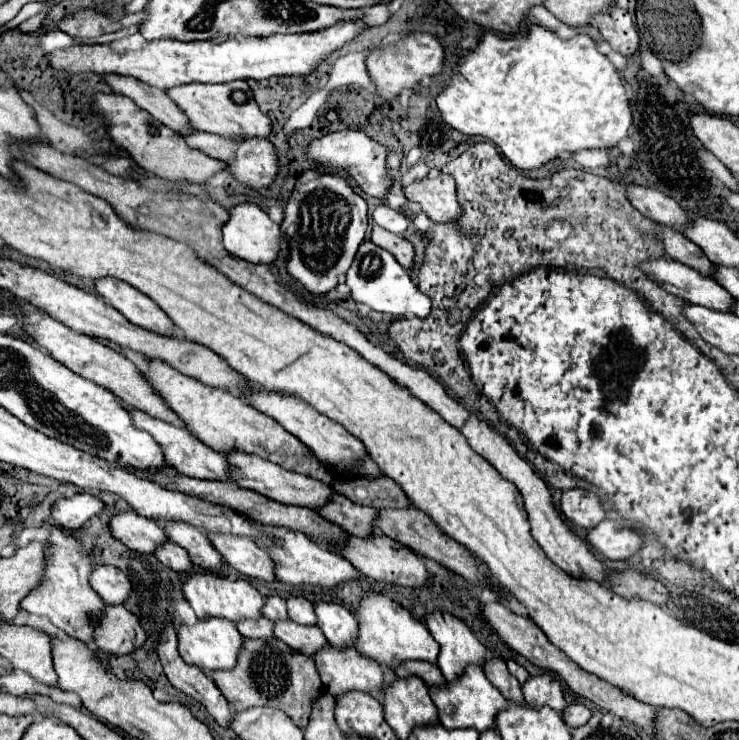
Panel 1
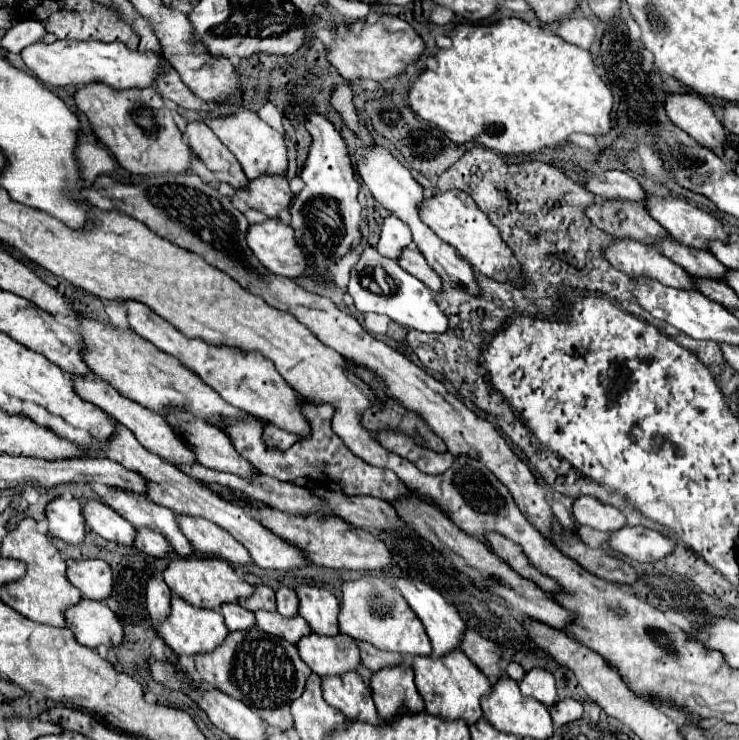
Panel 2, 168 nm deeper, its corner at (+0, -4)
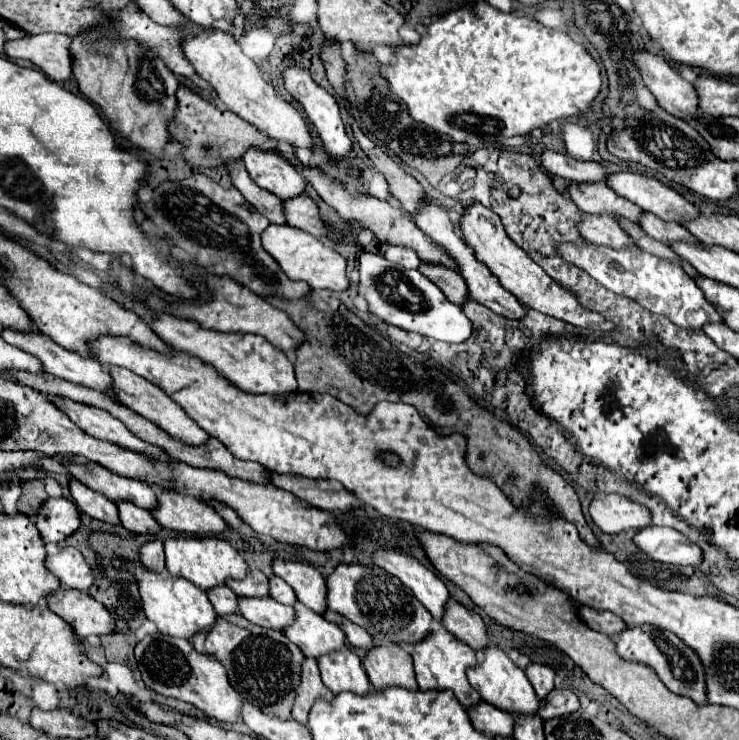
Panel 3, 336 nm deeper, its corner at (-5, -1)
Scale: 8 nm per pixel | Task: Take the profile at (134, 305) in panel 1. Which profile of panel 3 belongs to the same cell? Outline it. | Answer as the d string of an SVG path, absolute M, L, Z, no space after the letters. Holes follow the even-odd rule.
M161 313L151 321L151 329L171 345L171 349L181 353L191 353L203 363L217 369L221 377L231 381L237 389L251 395L283 395L297 391L293 363L283 351L273 347L261 335L243 335L243 333L219 333L199 327L195 321L179 319L169 313Z

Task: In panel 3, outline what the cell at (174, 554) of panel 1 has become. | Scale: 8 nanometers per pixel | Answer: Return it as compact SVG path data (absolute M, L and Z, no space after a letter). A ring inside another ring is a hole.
M121 501L119 505L119 519L121 519L121 525L135 533L135 535L157 535L161 531L159 523L153 519L153 515L145 509L139 509L137 505L129 503L129 501Z

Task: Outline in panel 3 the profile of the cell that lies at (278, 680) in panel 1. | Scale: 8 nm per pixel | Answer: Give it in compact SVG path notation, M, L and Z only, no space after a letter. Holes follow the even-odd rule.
M241 615L219 617L209 631L193 637L193 647L197 653L215 657L225 667L229 683L247 703L279 719L291 717L291 705L295 701L295 689L299 687L305 655L285 637L283 631L253 625Z

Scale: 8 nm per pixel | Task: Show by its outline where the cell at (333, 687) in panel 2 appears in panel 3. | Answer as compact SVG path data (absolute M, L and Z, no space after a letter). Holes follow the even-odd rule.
M351 649L319 657L319 669L323 683L331 689L333 695L339 695L341 691L355 695L371 693L371 683L365 675L361 659Z

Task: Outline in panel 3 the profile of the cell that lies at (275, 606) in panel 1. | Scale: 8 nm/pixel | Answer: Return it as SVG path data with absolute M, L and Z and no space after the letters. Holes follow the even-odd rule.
M249 571L245 579L229 579L227 587L231 587L239 597L267 597L269 595L269 579L261 571Z

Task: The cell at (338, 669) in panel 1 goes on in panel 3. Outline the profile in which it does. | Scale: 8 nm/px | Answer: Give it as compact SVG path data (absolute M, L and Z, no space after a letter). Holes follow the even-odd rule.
M297 603L293 609L297 613L297 619L283 633L303 651L305 657L319 659L327 653L345 649L347 637L337 625L319 617L301 603Z

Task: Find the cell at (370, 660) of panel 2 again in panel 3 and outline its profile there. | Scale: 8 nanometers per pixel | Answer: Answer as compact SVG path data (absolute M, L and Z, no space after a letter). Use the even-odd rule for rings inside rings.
M327 609L323 617L325 617L327 621L333 621L335 625L339 625L339 627L347 633L347 641L349 641L353 647L357 647L357 649L361 649L361 651L365 651L365 653L369 653L369 651L375 647L373 637L371 637L367 631L363 631L363 627L347 621L343 615Z

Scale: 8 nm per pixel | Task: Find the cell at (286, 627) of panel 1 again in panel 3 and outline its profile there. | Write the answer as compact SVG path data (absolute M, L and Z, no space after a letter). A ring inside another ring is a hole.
M241 597L239 599L239 613L255 625L279 629L279 631L283 631L287 625L291 625L291 621L295 621L293 607L281 605L271 597L263 597L263 599Z

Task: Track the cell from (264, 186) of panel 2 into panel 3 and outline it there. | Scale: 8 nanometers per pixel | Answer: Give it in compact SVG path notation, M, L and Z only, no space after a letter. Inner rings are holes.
M307 195L293 197L291 201L281 201L281 205L287 217L287 225L303 229L315 237L329 235L329 231L333 231L329 225L325 225L325 221L319 215L317 205Z

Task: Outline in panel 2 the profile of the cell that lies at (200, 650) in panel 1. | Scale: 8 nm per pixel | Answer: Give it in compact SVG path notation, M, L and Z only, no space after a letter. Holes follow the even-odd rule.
M172 596L170 602L170 614L168 618L158 626L158 636L170 646L176 654L202 654L202 652L212 652L222 640L228 636L228 628L222 620L222 614L218 610L208 610L208 608L196 608L182 600L180 596Z

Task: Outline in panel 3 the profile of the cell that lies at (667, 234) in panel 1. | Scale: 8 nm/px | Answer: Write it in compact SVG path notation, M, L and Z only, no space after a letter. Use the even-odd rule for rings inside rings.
M573 183L569 187L569 193L575 205L589 215L623 217L637 225L639 225L639 217L643 215L643 209L639 209L639 205L627 201L625 197L615 195L613 189L603 183L581 183L581 185Z

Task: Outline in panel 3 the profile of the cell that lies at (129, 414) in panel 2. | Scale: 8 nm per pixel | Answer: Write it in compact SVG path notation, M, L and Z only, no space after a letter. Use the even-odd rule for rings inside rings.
M3 329L1 335L3 335L3 339L5 339L7 343L11 343L11 345L15 345L15 347L19 347L19 349L31 353L31 355L35 355L35 357L43 363L43 369L45 369L49 375L55 375L55 377L65 379L65 381L71 381L71 383L75 383L75 385L85 385L85 387L89 387L89 389L95 389L95 391L105 393L105 395L111 397L111 399L117 399L117 397L113 395L113 379L111 379L111 375L109 375L107 371L103 371L103 367L101 367L99 361L95 361L95 359L85 359L85 357L81 357L81 355L77 355L77 353L73 353L73 351L67 351L67 349L63 349L61 345L57 345L55 341L51 341L51 339L49 339L47 335L43 335L43 333L29 333L29 335L25 335L25 333L19 333L19 331Z

